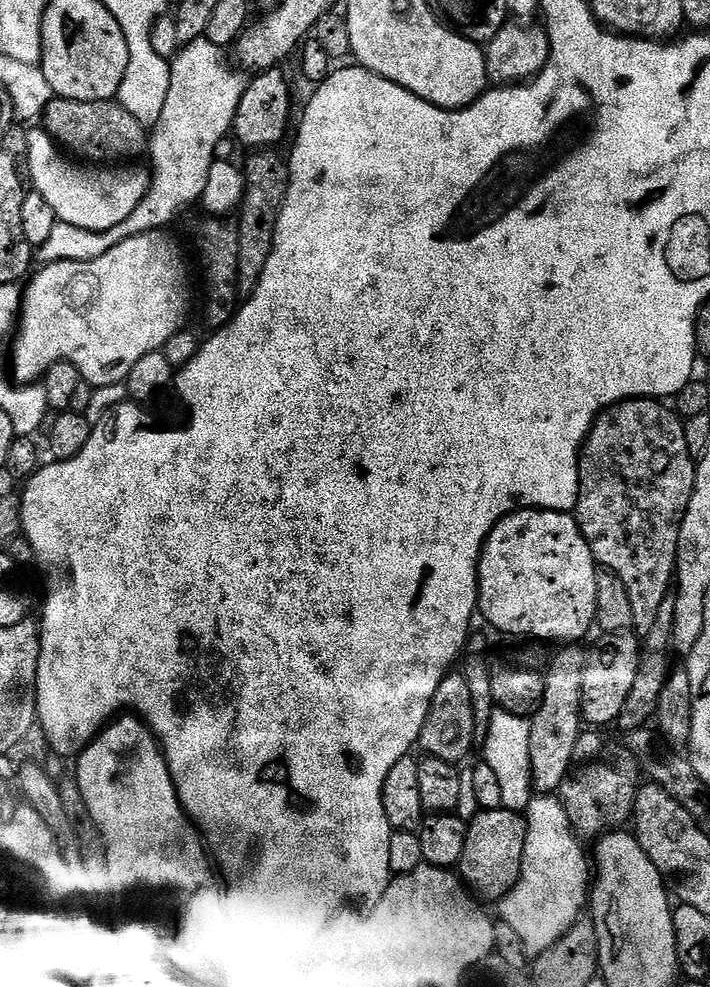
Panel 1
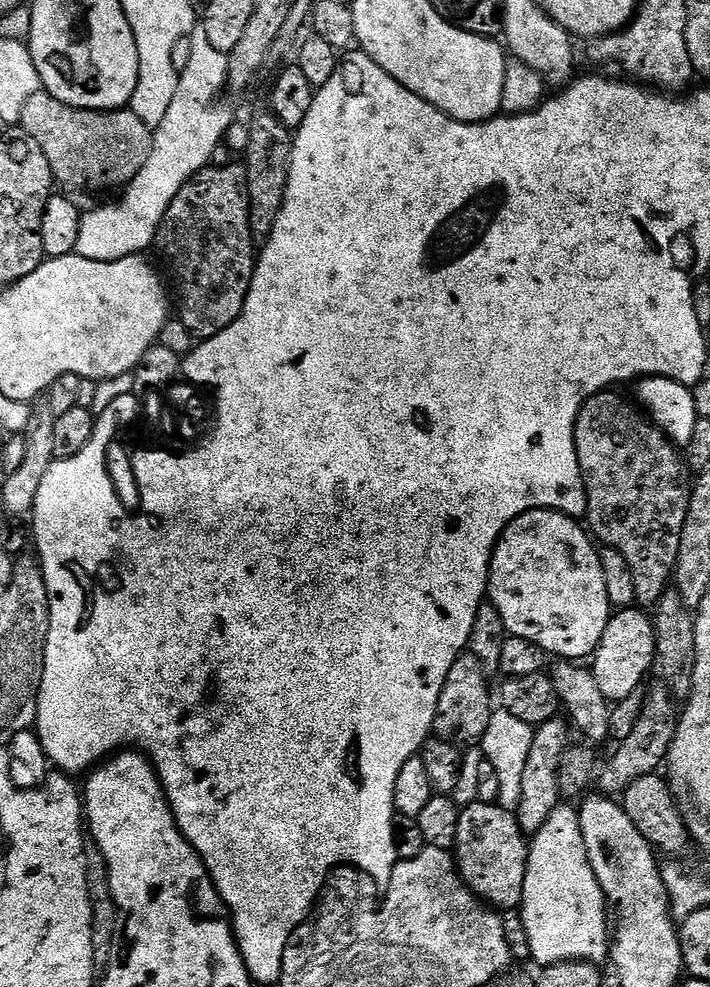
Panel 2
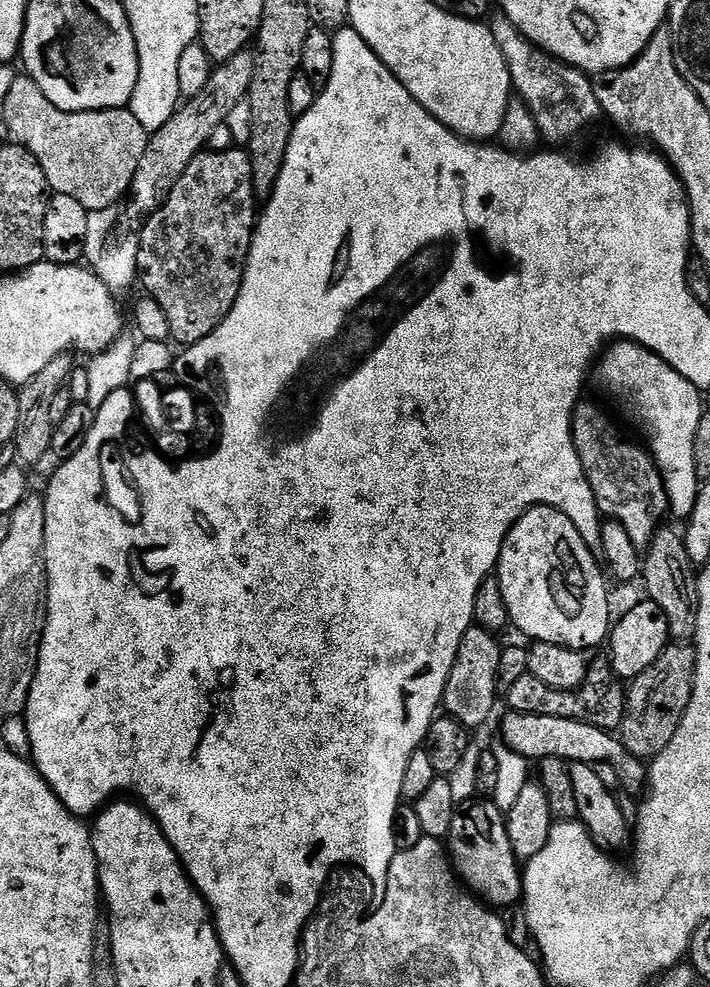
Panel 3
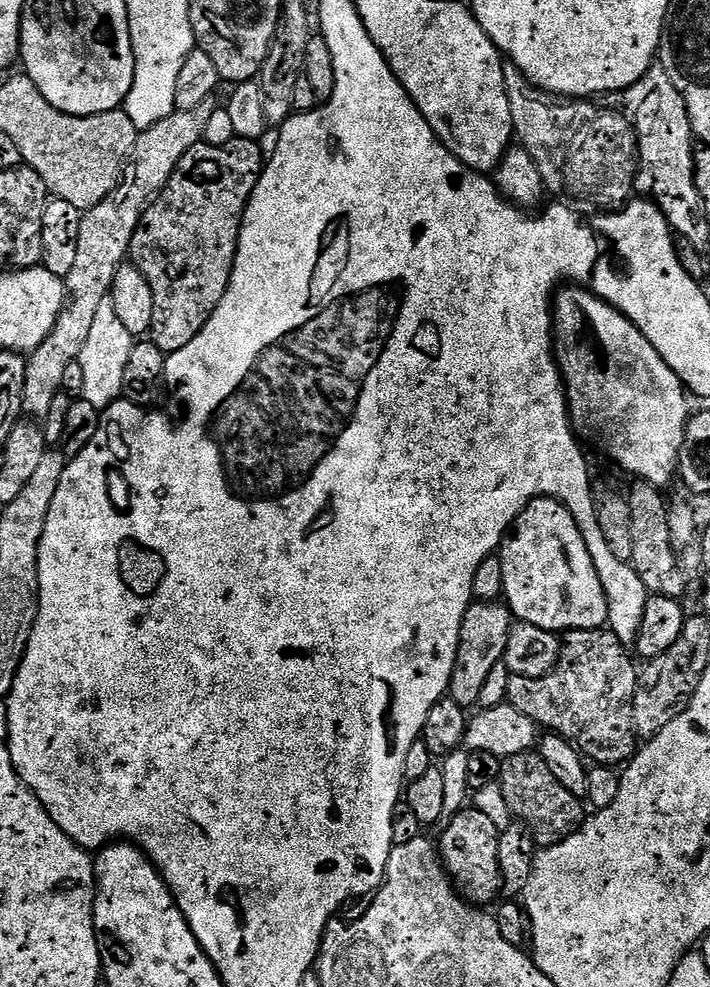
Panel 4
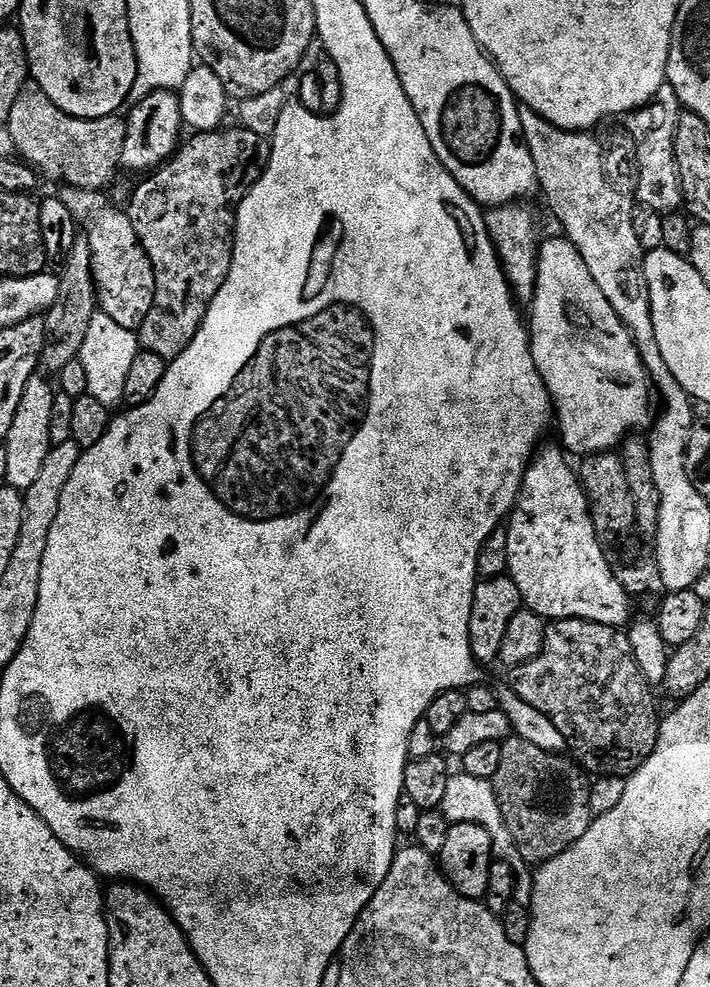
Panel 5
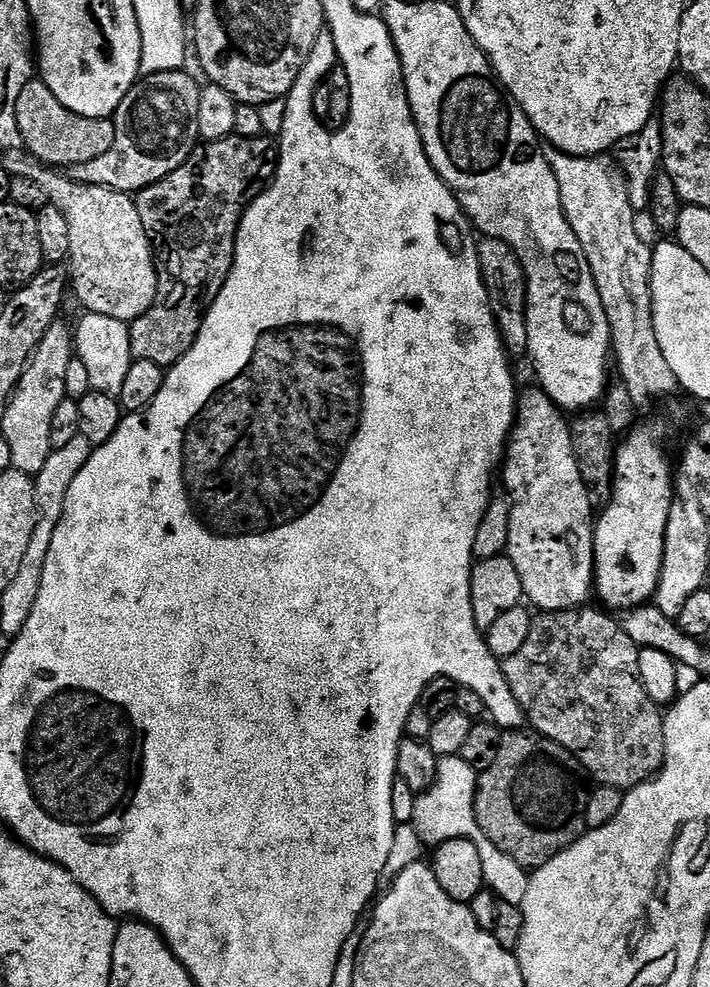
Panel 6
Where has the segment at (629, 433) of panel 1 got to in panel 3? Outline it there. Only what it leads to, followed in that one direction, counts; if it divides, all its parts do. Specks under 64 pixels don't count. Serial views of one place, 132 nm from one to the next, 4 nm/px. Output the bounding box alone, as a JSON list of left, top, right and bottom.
[572,403,668,549]

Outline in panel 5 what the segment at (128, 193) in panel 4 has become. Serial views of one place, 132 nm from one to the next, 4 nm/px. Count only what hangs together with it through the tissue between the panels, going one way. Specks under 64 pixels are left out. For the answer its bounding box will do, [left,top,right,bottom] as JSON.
[40,239,98,374]

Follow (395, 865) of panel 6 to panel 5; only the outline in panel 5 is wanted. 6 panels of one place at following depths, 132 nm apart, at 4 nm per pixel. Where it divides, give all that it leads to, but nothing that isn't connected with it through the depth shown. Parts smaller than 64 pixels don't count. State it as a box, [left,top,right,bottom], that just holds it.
[439,774,533,906]

